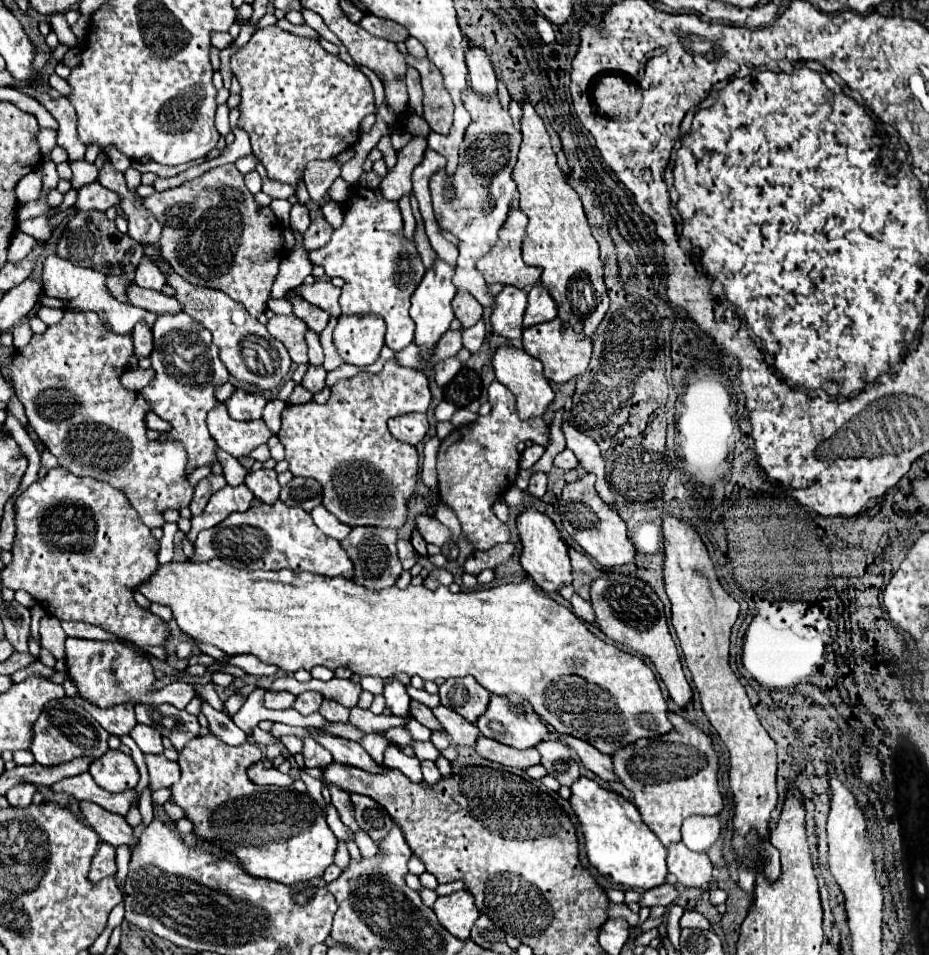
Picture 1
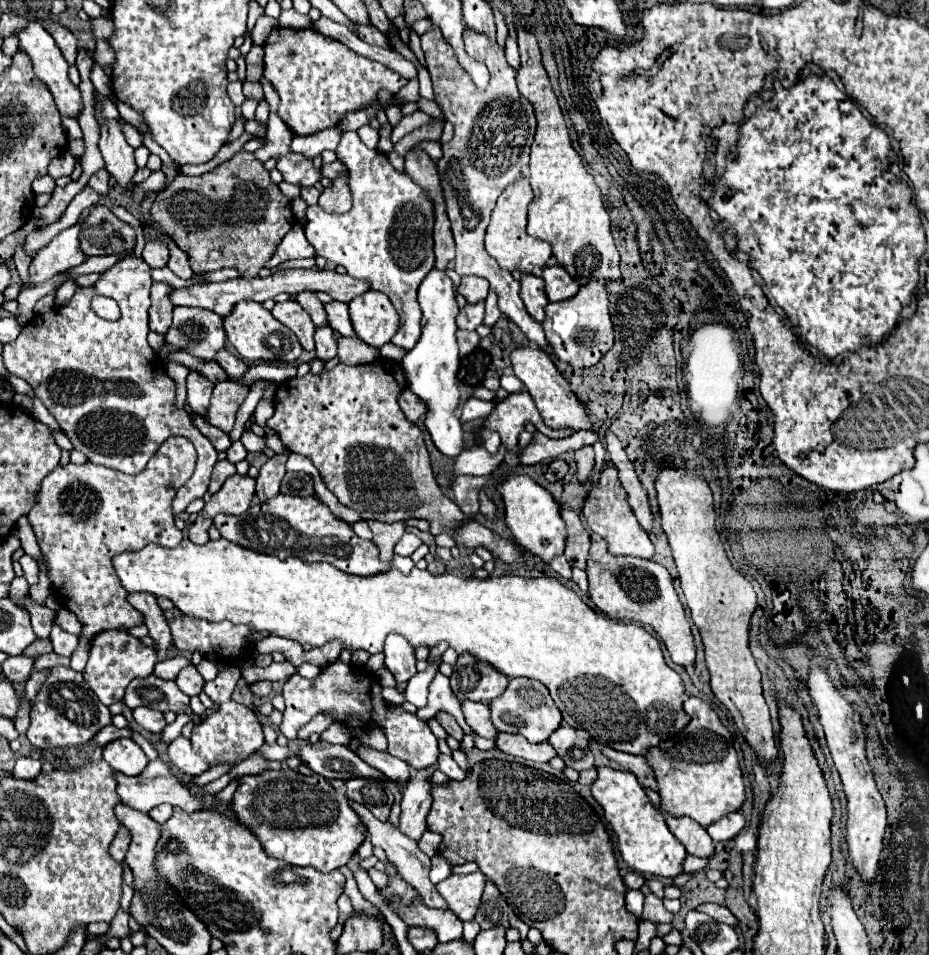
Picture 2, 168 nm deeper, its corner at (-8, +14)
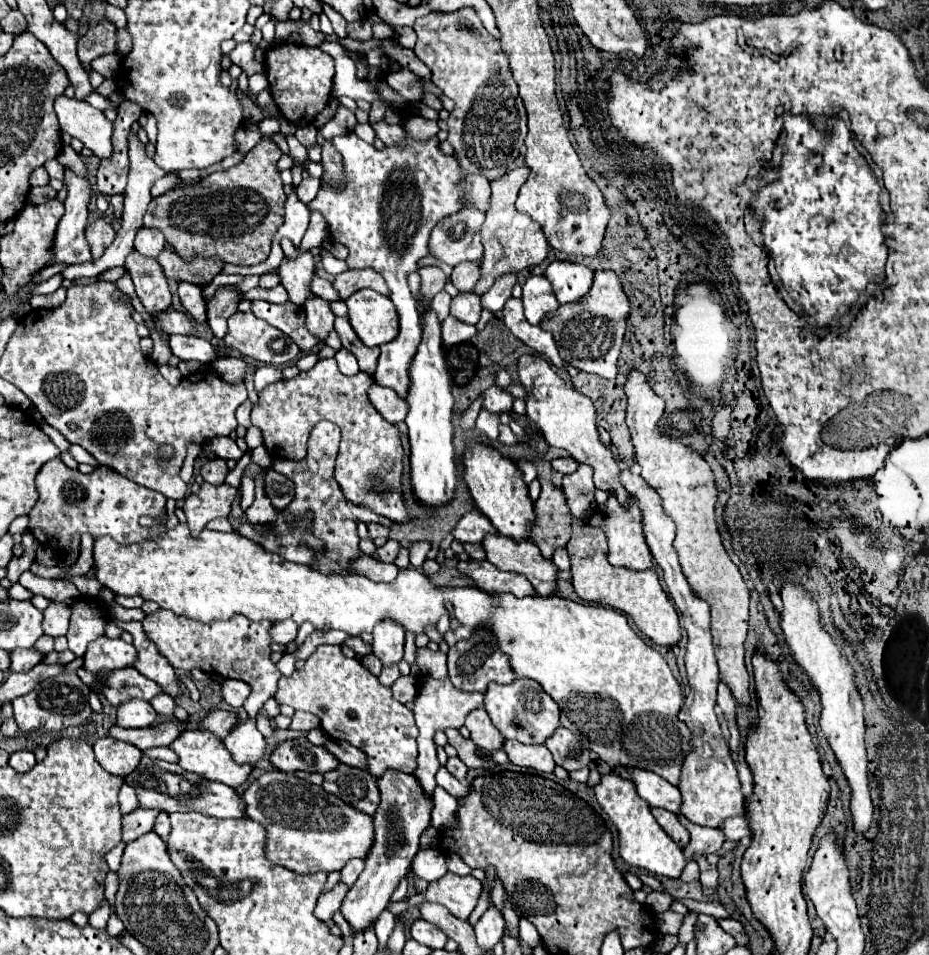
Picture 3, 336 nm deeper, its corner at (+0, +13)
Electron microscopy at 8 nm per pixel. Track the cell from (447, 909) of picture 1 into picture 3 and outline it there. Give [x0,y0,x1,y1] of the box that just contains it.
[413,873,481,919]

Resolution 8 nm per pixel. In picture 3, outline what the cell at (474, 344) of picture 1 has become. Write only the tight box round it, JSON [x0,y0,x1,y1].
[481,273,517,313]

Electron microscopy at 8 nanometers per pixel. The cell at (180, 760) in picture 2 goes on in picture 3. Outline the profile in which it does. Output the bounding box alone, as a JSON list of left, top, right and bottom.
[171,731,251,787]

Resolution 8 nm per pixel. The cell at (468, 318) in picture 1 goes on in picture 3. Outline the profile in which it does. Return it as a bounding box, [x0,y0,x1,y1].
[451,263,479,293]

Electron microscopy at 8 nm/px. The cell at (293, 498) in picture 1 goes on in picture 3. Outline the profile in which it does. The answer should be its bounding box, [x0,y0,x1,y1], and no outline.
[265,469,295,509]

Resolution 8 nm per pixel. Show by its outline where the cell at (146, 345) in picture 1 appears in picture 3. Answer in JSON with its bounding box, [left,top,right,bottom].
[125,251,171,315]

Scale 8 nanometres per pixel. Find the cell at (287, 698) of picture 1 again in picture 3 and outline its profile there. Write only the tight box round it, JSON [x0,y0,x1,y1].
[221,679,251,707]

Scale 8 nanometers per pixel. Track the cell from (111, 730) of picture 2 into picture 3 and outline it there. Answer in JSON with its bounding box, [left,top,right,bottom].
[109,723,185,751]

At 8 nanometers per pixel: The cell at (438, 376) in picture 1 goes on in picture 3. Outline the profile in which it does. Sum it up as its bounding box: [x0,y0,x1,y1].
[441,317,477,347]

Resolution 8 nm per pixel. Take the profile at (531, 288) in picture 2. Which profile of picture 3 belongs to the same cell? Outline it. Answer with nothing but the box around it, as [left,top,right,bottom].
[523,275,559,325]

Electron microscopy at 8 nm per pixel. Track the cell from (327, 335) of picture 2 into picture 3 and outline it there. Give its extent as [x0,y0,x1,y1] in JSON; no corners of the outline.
[305,297,333,343]

